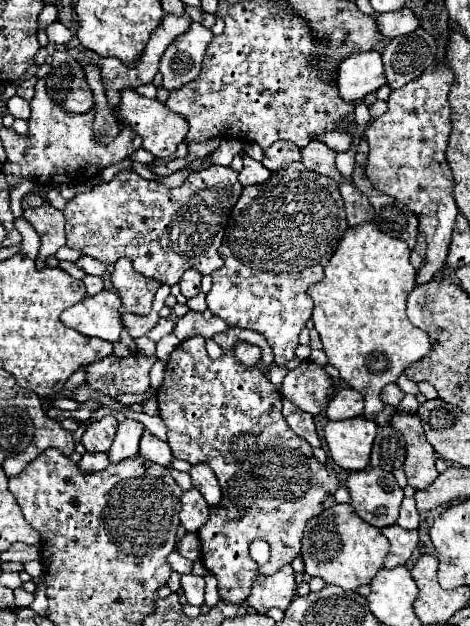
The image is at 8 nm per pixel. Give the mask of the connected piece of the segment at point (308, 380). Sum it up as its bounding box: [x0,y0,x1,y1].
[281,360,333,416]

